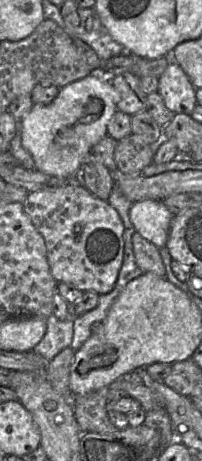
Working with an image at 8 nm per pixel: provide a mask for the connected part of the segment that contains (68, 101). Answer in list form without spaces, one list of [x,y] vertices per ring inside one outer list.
[[[91,73],[60,88],[50,104],[34,104],[18,121],[18,132],[35,169],[67,181],[77,177],[92,148],[108,135],[108,124],[117,111],[118,101],[119,94],[111,82],[111,76]]]

